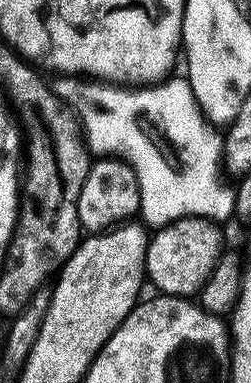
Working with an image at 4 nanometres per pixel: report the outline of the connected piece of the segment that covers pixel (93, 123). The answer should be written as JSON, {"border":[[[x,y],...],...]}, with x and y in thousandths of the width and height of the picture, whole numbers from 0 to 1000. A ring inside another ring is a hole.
{"border":[[[243,201],[243,204],[231,204],[231,209],[235,209],[235,211],[231,211],[231,217],[219,217],[219,245],[223,245],[223,251],[227,251],[227,256],[231,256],[231,258],[239,258],[239,261],[243,261],[243,266],[247,266],[247,269],[255,269],[255,272],[259,272],[259,277],[263,277],[263,279],[271,279],[271,282],[279,282],[279,285],[287,285],[287,287],[291,287],[291,290],[295,290],[295,292],[299,292],[299,298],[303,298],[303,303],[307,303],[307,308],[311,308],[311,313],[319,313],[319,319],[323,319],[323,321],[327,321],[327,324],[331,324],[331,342],[335,342],[335,350],[339,350],[339,352],[343,352],[343,355],[347,355],[347,381],[351,381],[351,386],[355,386],[355,392],[359,392],[359,397],[367,397],[367,402],[371,402],[371,405],[375,405],[375,407],[386,407],[386,410],[402,410],[402,407],[414,407],[414,405],[418,405],[418,402],[422,402],[422,399],[466,399],[466,397],[478,397],[478,394],[466,394],[466,392],[474,392],[474,389],[478,389],[478,384],[486,384],[486,389],[490,389],[490,392],[498,392],[498,397],[490,397],[490,405],[494,405],[494,413],[498,413],[498,415],[502,415],[502,418],[506,418],[506,420],[510,420],[510,423],[514,423],[514,426],[518,426],[518,428],[522,428],[522,433],[526,433],[526,436],[530,436],[530,439],[534,439],[534,441],[538,441],[538,452],[542,452],[542,454],[546,454],[546,470],[550,470],[550,473],[554,473],[554,483],[558,483],[558,486],[562,486],[562,546],[558,546],[558,554],[554,554],[554,561],[558,561],[558,569],[562,569],[562,572],[566,572],[566,574],[574,574],[574,580],[578,580],[578,582],[582,582],[582,585],[590,585],[590,590],[594,590],[594,593],[598,593],[598,595],[610,595],[610,598],[637,598],[637,595],[649,595],[649,593],[661,593],[661,590],[665,590],[665,587],[669,587],[669,582],[693,582],[693,580],[697,580],[697,577],[701,577],[701,572],[741,572],[741,569],[745,569],[745,564],[749,564],[749,561],[789,561],[789,567],[793,567],[793,569],[801,569],[801,572],[845,572],[845,574],[853,574],[853,577],[884,577],[884,574],[880,574],[880,572],[896,572],[896,569],[904,569],[904,567],[908,567],[908,561],[916,561],[916,564],[924,564],[924,561],[928,561],[928,559],[932,559],[932,548],[928,548],[928,512],[932,512],[932,507],[936,507],[936,499],[932,499],[932,491],[928,491],[928,488],[924,488],[924,486],[916,486],[916,480],[912,480],[912,488],[908,488],[908,483],[904,483],[904,480],[896,480],[896,478],[892,478],[892,473],[888,473],[888,470],[880,470],[880,446],[884,446],[884,457],[888,457],[888,363],[884,363],[884,355],[880,355],[880,352],[876,352],[876,350],[869,350],[869,355],[865,355],[865,352],[861,352],[861,347],[857,347],[857,345],[849,345],[849,342],[861,342],[861,339],[853,339],[853,334],[849,334],[849,332],[845,332],[845,329],[837,329],[837,324],[833,324],[833,321],[829,321],[829,319],[825,319],[825,313],[821,313],[821,308],[817,308],[817,303],[813,303],[813,300],[805,300],[805,295],[801,295],[801,285],[797,285],[797,279],[789,279],[789,277],[781,277],[781,274],[777,274],[777,261],[773,261],[773,256],[769,256],[769,235],[765,235],[765,232],[761,232],[761,222],[757,222],[757,219],[753,219],[753,211],[749,211],[749,204],[737,204],[737,201],[721,201],[721,206],[689,206],[689,204],[693,204],[693,201],[673,201],[673,204],[661,204],[661,206],[657,206],[657,209],[653,209],[653,211],[641,211],[641,214],[629,214],[629,217],[625,217],[625,219],[622,219],[622,222],[578,222],[578,225],[566,225],[566,227],[562,227],[562,230],[558,230],[558,232],[518,232],[518,230],[514,230],[514,227],[510,227],[510,225],[498,225],[498,222],[454,222],[454,219],[450,219],[450,217],[446,217],[446,214],[434,214],[434,211],[359,211],[359,209],[355,209],[355,206],[351,206],[351,204],[339,204],[339,201]],[[673,269],[689,269],[689,300],[673,300],[673,303],[657,303],[657,300],[653,300],[653,295],[649,295],[649,292],[641,292],[641,290],[657,290],[657,287],[665,287],[665,285],[669,285],[669,279],[673,279]]]}

